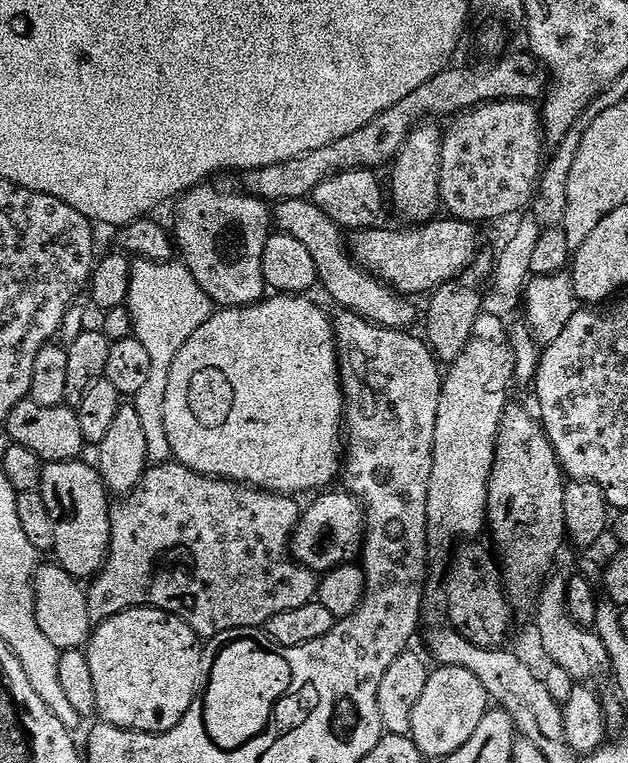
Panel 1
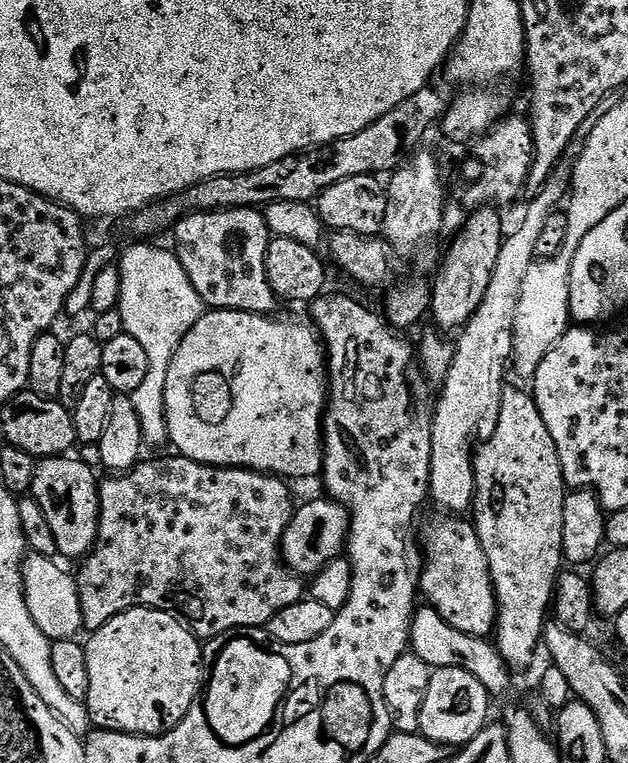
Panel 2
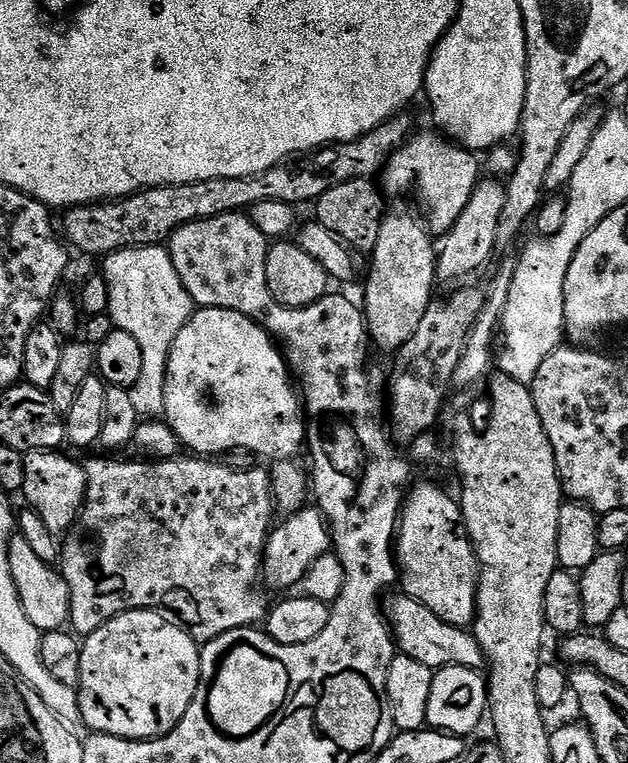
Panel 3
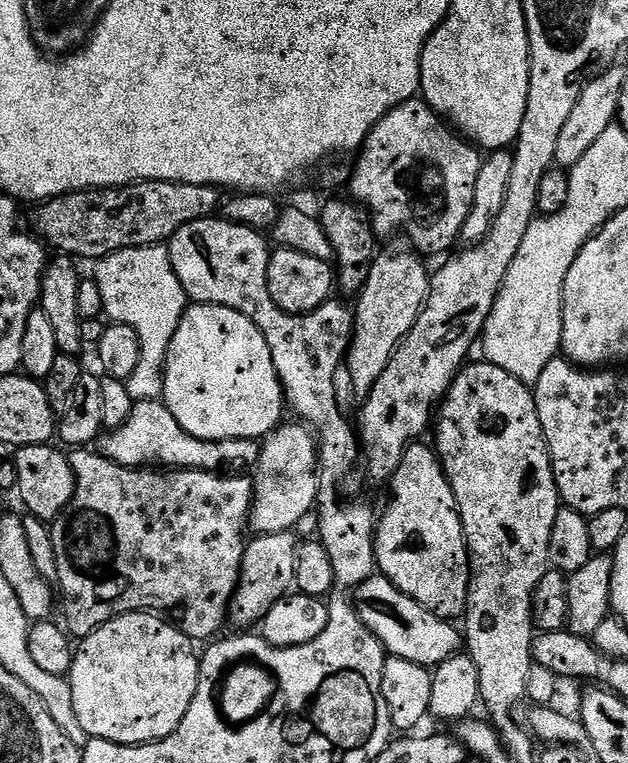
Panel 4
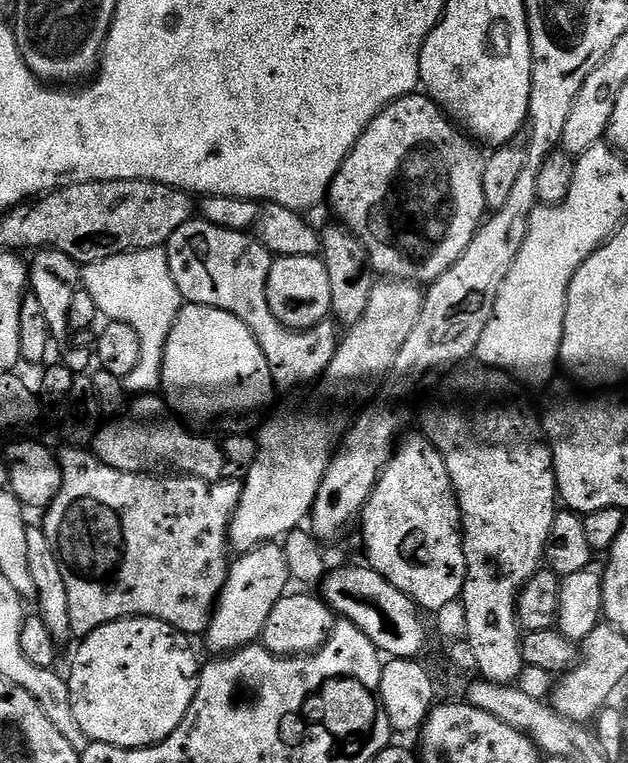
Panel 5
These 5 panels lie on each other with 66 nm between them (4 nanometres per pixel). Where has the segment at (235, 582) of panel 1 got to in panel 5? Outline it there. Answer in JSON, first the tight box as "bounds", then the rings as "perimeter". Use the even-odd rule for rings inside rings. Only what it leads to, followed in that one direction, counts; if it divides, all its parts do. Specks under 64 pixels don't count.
{"bounds":[42,447,241,638],"perimeter":[[[67,447],[59,449],[58,452],[62,470],[62,490],[58,490],[54,502],[48,505],[43,513],[45,516],[42,527],[46,538],[50,538],[50,546],[54,546],[54,554],[58,554],[58,566],[62,566],[62,582],[66,582],[66,594],[70,601],[70,626],[73,637],[89,636],[91,632],[98,630],[98,626],[106,626],[115,620],[126,620],[130,616],[149,616],[155,620],[161,620],[174,626],[189,638],[196,638],[199,632],[200,635],[207,633],[208,624],[212,621],[212,610],[216,607],[216,599],[220,597],[220,591],[223,590],[228,577],[230,567],[228,531],[240,501],[241,485],[232,478],[221,478],[209,483],[207,480],[198,479],[197,476],[183,474],[160,474],[168,475],[160,476],[148,472],[123,472],[114,466],[106,466],[106,462],[98,459],[95,451],[87,447]]]}

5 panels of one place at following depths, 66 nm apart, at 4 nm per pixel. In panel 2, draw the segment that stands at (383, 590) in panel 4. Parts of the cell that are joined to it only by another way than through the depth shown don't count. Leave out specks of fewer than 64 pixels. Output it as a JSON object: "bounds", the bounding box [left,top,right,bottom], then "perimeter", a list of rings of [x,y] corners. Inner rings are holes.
{"bounds":[410,607,513,697],"perimeter":[[[417,607],[416,614],[412,618],[410,648],[433,670],[461,668],[474,674],[474,678],[478,678],[478,682],[482,682],[482,686],[486,686],[486,690],[493,697],[502,695],[512,684],[513,673],[491,639],[462,634],[462,630],[454,630],[450,622],[446,622],[430,607]]]}

